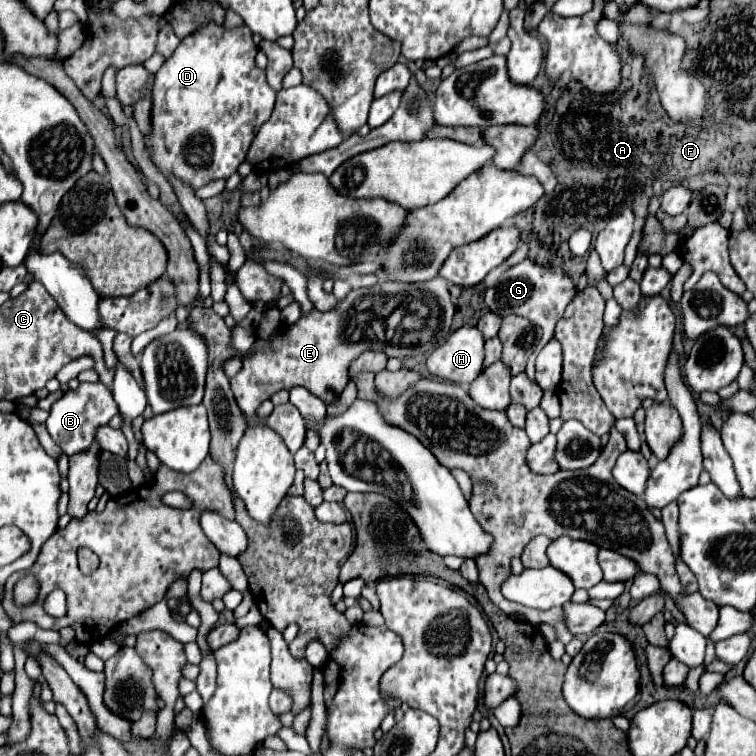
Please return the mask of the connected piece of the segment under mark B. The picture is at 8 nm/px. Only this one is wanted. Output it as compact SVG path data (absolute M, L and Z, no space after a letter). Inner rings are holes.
M80 383L78 389L66 391L52 405L46 425L54 443L60 445L66 455L74 455L74 453L86 451L86 447L92 445L98 427L106 425L116 413L118 413L118 407L114 407L114 399L108 387L104 387L102 383Z

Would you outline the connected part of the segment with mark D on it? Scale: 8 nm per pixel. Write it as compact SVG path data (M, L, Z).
M208 21L184 37L178 49L164 61L154 77L152 133L146 137L146 147L164 175L174 171L174 175L182 175L186 183L198 189L212 179L230 177L246 159L258 127L270 119L276 101L276 91L268 85L264 69L256 65L256 53L258 47L252 41L252 31L246 25L226 29L224 25Z

